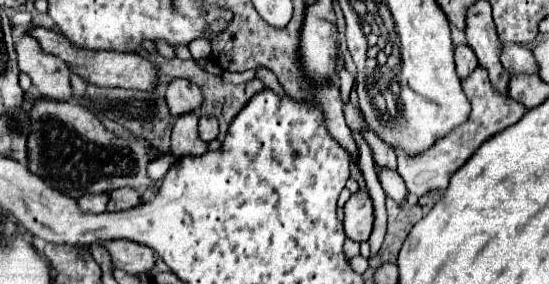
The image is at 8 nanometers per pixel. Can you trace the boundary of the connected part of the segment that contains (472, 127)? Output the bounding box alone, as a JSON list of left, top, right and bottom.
[395,66,527,198]

